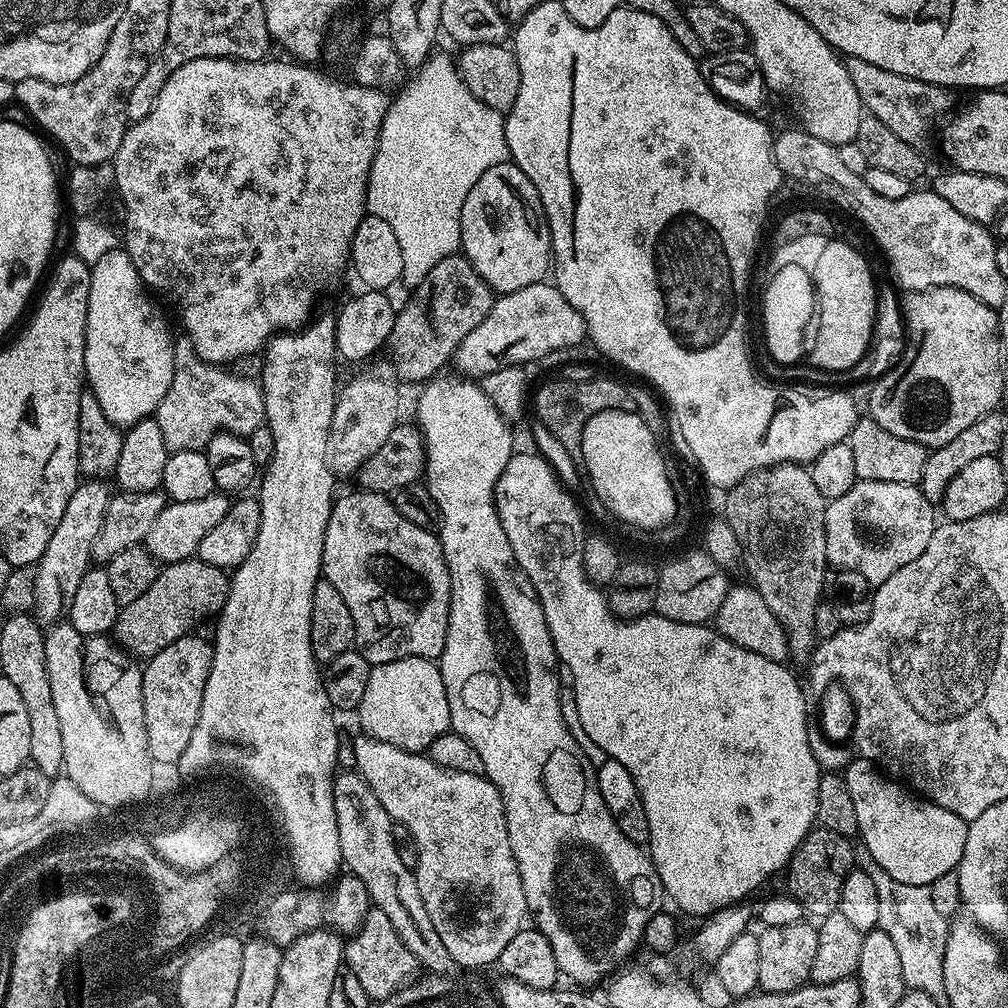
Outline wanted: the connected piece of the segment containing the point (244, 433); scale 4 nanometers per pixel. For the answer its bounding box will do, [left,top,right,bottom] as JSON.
[154,338,265,452]

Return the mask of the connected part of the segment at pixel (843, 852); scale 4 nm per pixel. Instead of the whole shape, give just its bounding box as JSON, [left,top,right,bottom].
[787,826,858,918]

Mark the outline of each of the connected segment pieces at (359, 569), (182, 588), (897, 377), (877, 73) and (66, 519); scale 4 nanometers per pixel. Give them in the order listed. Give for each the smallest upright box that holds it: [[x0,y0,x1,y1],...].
[[320,491,452,666],[115,558,230,661],[867,288,1004,450],[844,56,953,145],[32,478,110,626]]

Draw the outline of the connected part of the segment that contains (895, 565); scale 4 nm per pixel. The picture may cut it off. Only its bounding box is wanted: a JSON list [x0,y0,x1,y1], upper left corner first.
[824,480,938,586]

